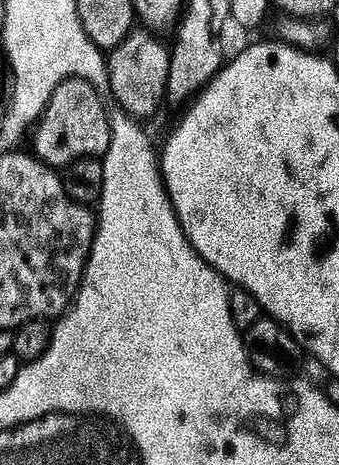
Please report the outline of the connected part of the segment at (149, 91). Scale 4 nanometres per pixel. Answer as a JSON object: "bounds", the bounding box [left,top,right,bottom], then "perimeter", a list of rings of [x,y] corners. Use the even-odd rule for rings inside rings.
{"bounds":[107,29,172,120],"perimeter":[[[136,29],[122,44],[110,51],[107,58],[110,97],[115,98],[115,104],[125,114],[138,120],[155,115],[167,98],[172,53],[166,43],[164,45],[156,38],[154,33],[146,29]]]}

